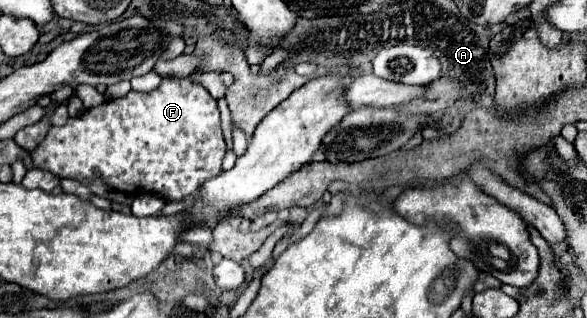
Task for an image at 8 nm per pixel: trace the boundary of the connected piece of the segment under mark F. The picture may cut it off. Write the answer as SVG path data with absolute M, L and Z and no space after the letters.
M183 77L163 79L161 85L151 93L129 91L125 97L105 101L99 107L71 117L63 127L51 127L45 139L29 155L37 169L51 171L59 179L67 177L83 185L101 181L109 189L121 193L147 193L175 201L195 193L203 181L219 175L225 151L227 145L221 131L217 101L203 85L193 83L189 77Z

